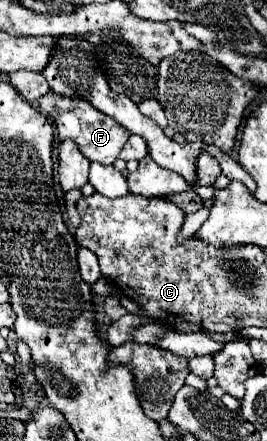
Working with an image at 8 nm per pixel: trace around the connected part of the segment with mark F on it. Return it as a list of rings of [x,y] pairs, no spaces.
[[[50,91],[46,97],[42,97],[38,101],[38,107],[40,107],[42,113],[46,113],[52,119],[52,123],[54,123],[54,127],[58,131],[58,139],[60,141],[72,139],[78,145],[80,153],[88,161],[100,161],[102,165],[112,165],[118,159],[124,143],[130,137],[128,129],[124,129],[118,121],[114,121],[112,117],[98,111],[86,99],[78,99],[78,97],[68,99],[68,97],[62,97],[60,93]]]

